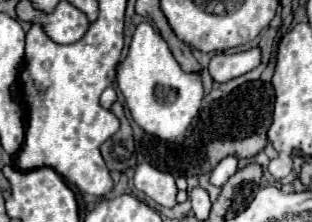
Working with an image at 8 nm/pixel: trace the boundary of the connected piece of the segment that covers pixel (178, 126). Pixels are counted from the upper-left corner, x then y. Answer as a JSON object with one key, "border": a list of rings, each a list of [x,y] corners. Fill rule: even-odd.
{"border":[[[142,22],[132,36],[128,56],[118,68],[118,86],[126,98],[132,120],[162,140],[186,136],[190,124],[198,118],[204,94],[200,74],[186,74],[174,60],[164,38],[148,22]]]}

